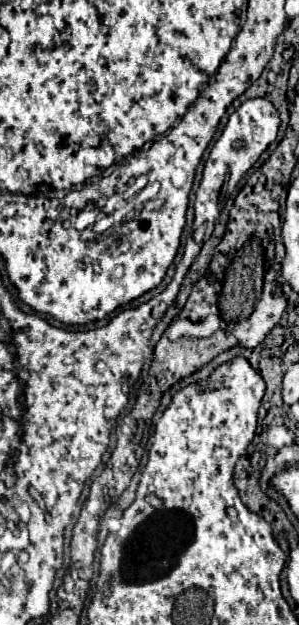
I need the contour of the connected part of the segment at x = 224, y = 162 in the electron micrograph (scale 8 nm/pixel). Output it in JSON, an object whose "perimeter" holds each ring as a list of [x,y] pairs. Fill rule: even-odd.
{"perimeter":[[[247,99],[227,121],[221,137],[213,145],[209,159],[205,163],[203,179],[195,197],[195,227],[207,225],[207,233],[211,233],[211,223],[219,217],[219,191],[223,181],[229,177],[231,181],[239,181],[259,159],[259,155],[277,139],[279,131],[279,115],[277,109],[267,99]]]}

